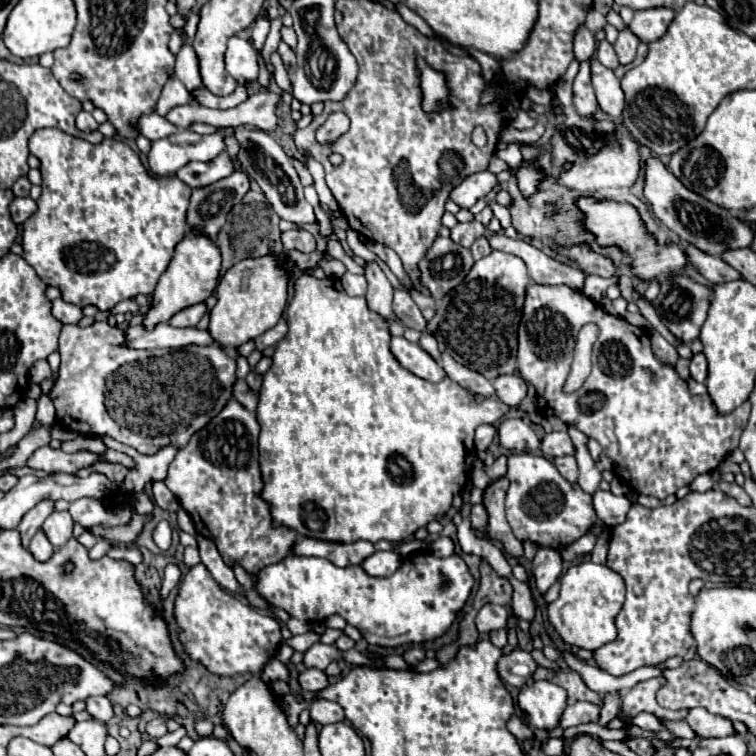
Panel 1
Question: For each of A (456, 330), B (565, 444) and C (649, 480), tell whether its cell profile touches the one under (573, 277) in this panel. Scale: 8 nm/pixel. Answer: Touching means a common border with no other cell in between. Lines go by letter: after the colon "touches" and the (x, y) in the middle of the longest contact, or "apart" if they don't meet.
A: touches (518, 257)
B: apart
C: touches (555, 285)

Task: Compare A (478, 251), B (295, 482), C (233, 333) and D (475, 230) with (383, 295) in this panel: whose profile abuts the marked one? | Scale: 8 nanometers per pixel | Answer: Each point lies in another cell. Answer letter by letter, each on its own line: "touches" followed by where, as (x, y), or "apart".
A: apart
B: touches (374, 310)
C: apart
D: apart

